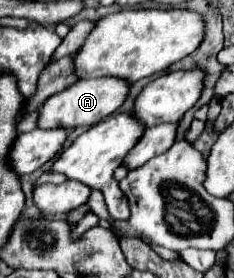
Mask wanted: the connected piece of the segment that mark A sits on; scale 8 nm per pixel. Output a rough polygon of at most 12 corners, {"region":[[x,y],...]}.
{"region":[[78,80],[50,96],[38,128],[94,126],[116,112],[130,84]]}

